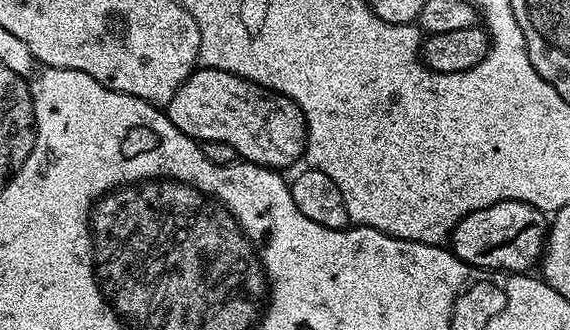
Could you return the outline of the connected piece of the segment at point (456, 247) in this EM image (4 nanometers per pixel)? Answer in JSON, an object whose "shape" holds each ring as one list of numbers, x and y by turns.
{"shape":[[506,200,497,202,485,210,477,210,451,231,450,251,461,262,474,268,489,268,492,272,527,274,540,263,547,242,548,217,541,210,525,202]]}

